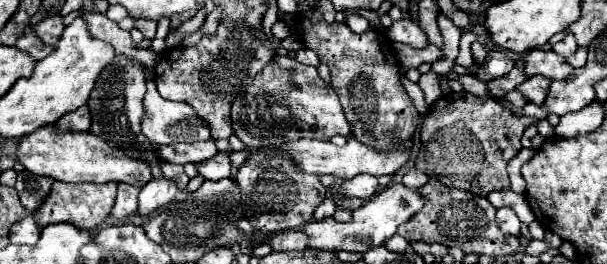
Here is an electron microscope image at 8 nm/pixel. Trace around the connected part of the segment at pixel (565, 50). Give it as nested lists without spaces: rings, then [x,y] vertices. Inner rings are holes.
[[[568,33],[562,41],[558,41],[558,43],[554,45],[554,51],[556,51],[558,55],[562,55],[562,57],[570,57],[572,53],[576,53],[576,49],[578,49],[578,45],[576,45],[572,33]]]

